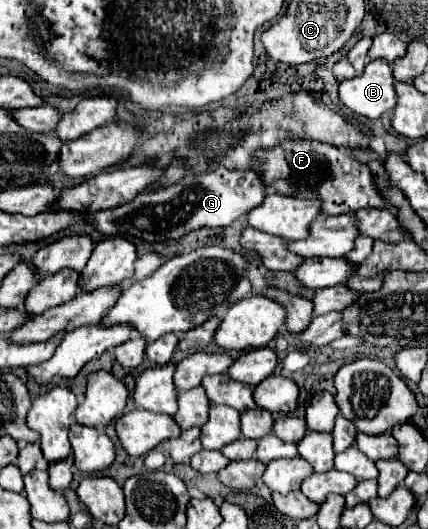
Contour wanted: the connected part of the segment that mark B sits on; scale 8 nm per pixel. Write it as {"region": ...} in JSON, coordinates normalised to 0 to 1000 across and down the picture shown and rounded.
{"region":[[[862,115],[839,146],[792,157],[792,187],[811,206],[881,225],[928,195],[923,146],[904,115]]]}

